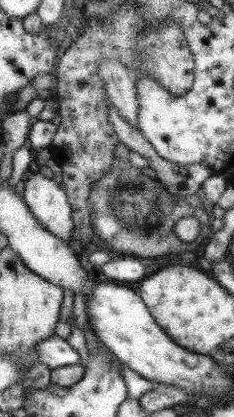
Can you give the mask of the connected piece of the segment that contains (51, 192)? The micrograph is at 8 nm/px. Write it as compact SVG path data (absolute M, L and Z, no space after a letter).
M39 170L27 173L22 199L29 212L48 233L55 235L66 245L67 241L72 241L70 204L67 202L65 191L60 189L54 180L46 178Z

